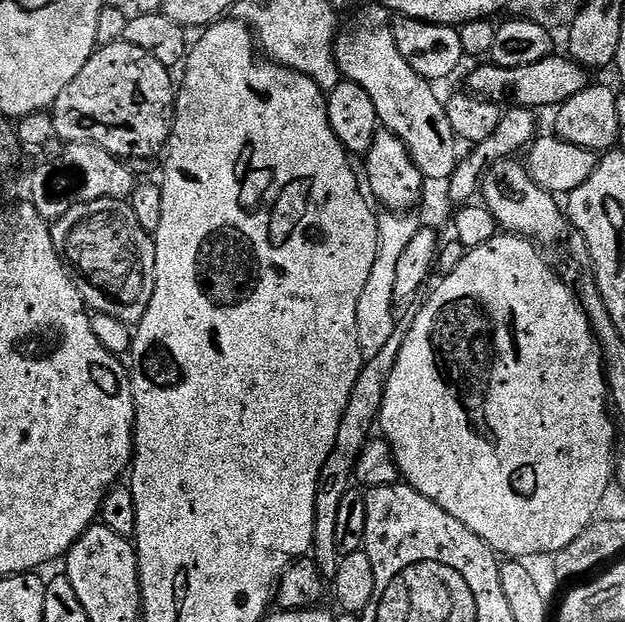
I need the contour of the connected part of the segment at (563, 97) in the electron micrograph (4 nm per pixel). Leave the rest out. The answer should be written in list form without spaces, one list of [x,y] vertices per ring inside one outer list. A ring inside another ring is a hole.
[[[553,54],[541,62],[533,62],[529,66],[497,66],[490,62],[483,62],[479,69],[471,76],[470,91],[485,100],[506,106],[507,108],[551,108],[569,102],[573,94],[581,94],[588,88],[588,69],[572,60],[566,54]]]

